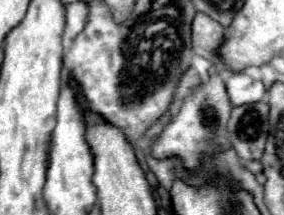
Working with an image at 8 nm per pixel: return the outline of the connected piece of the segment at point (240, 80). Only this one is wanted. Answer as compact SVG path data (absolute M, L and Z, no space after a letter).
M243 72L233 74L233 76L227 80L225 88L227 88L229 100L231 100L233 106L243 106L243 104L259 102L259 100L263 100L263 96L265 96L265 92L267 92L265 86L263 86L263 82L251 78L251 76L243 74Z

